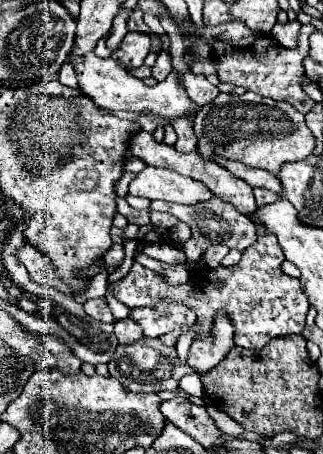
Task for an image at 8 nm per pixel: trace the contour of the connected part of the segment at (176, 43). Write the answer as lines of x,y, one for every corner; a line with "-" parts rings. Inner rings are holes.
163,17
161,19
161,25
165,27
169,39
171,39
171,57
173,57
173,73
153,85
153,87
147,87
141,79
133,77
131,73
127,73
125,69
121,69
113,59
101,59
97,57
93,51
87,53
85,57
71,57
73,61
73,67
77,71
77,77
79,77
79,87
83,89
85,95
89,95
97,107
103,107
103,109
111,109
111,111
133,111
133,113
139,113
139,115
149,115
153,119
165,119
165,121
175,121
179,117
185,117
185,115
197,115
199,113
199,105
195,105
187,93
183,91
181,83
179,83
179,73
189,69
187,63
183,61
183,53
185,53
185,45
183,45
183,37
179,37
179,29
167,19

